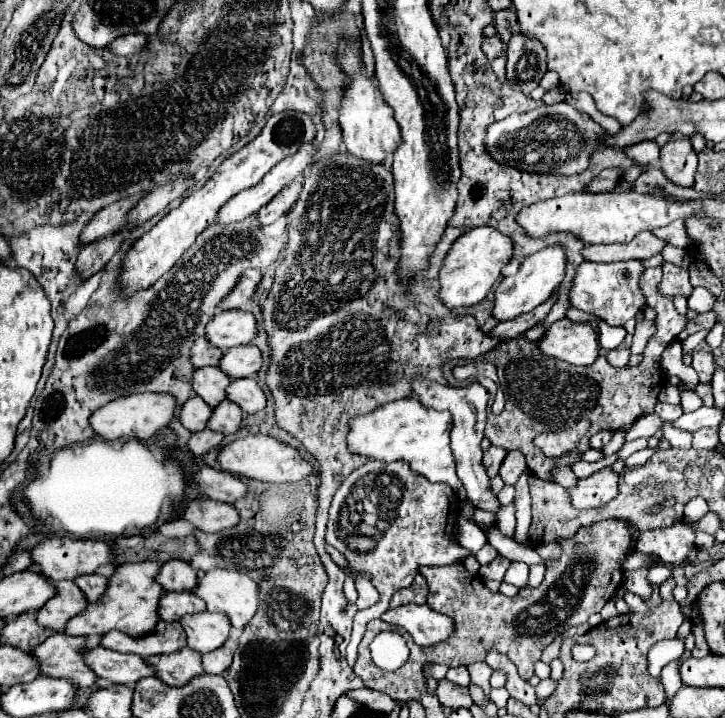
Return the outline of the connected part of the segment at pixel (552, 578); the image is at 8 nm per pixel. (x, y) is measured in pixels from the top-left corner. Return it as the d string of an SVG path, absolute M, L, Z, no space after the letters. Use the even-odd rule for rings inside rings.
M625 521L615 523L599 523L589 525L589 529L581 529L577 537L569 541L559 541L563 547L559 561L547 561L547 575L537 589L523 587L515 597L505 597L501 593L489 591L479 575L469 573L461 563L441 565L441 567L421 567L419 573L429 583L429 607L443 615L455 615L455 631L449 639L433 645L419 647L409 643L411 659L407 663L389 673L381 671L371 659L369 643L377 635L377 619L367 625L365 637L359 645L359 659L355 663L355 673L365 681L365 687L381 691L397 701L419 699L423 693L423 663L445 663L449 667L471 665L475 661L483 661L487 649L497 649L505 653L519 669L521 679L529 679L533 675L533 663L539 661L541 651L565 629L573 625L587 623L589 615L599 613L603 605L615 595L615 591L623 583L621 561L635 549L639 533L629 529ZM499 611L499 617L497 617ZM477 621L485 621L477 623Z

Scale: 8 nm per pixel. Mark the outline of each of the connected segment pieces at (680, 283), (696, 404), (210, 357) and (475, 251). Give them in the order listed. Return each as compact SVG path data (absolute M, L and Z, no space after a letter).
M663 263L663 279L659 283L661 295L683 295L689 297L693 285L689 283L689 271L685 267L677 267L673 263Z
M681 391L681 407L683 407L685 413L691 413L691 411L699 409L701 405L703 405L703 401L701 401L695 393L691 393L691 391Z
M197 337L197 341L191 347L191 363L195 367L205 367L205 365L219 365L221 359L221 349L213 349L205 337Z
M483 225L461 235L455 241L455 245L447 251L447 257L439 273L441 303L447 309L457 309L457 307L471 307L483 301L491 285L501 277L501 269L509 263L511 253L513 253L513 245L509 237L505 237L503 233L497 233L497 229L489 229Z

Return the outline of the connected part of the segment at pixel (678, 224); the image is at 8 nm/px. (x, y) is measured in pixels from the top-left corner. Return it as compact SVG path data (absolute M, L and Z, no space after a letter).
M677 219L677 221L673 221L673 223L661 227L661 229L653 229L651 233L653 233L655 237L663 239L665 243L675 245L675 247L681 247L681 249L691 247L691 241L685 237L685 225L683 225L681 219Z

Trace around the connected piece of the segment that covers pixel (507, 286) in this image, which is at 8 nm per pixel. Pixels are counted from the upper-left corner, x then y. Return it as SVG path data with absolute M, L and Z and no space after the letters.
M549 247L549 249L543 249L543 251L527 257L519 265L519 271L511 277L501 279L499 287L495 289L495 307L491 311L493 319L509 321L523 313L533 311L537 305L541 305L545 299L551 297L553 289L561 283L563 275L565 275L565 251L563 249Z

